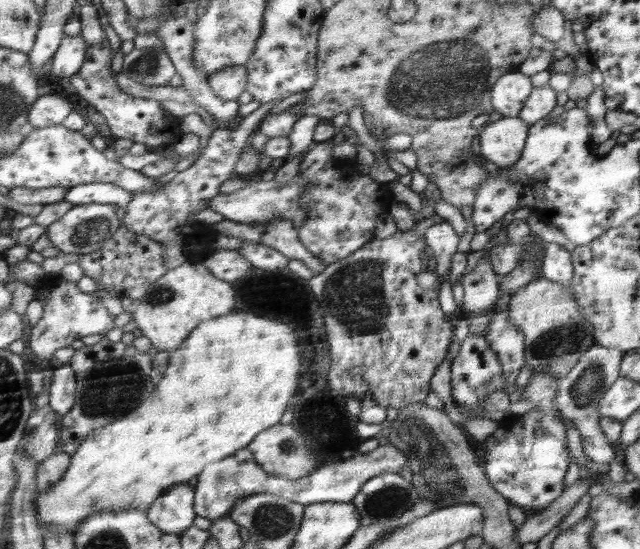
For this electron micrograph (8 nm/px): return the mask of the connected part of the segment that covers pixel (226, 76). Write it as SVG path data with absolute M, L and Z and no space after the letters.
M229 65L209 75L208 83L212 93L219 97L219 100L238 102L241 93L247 91L248 70L243 65Z

